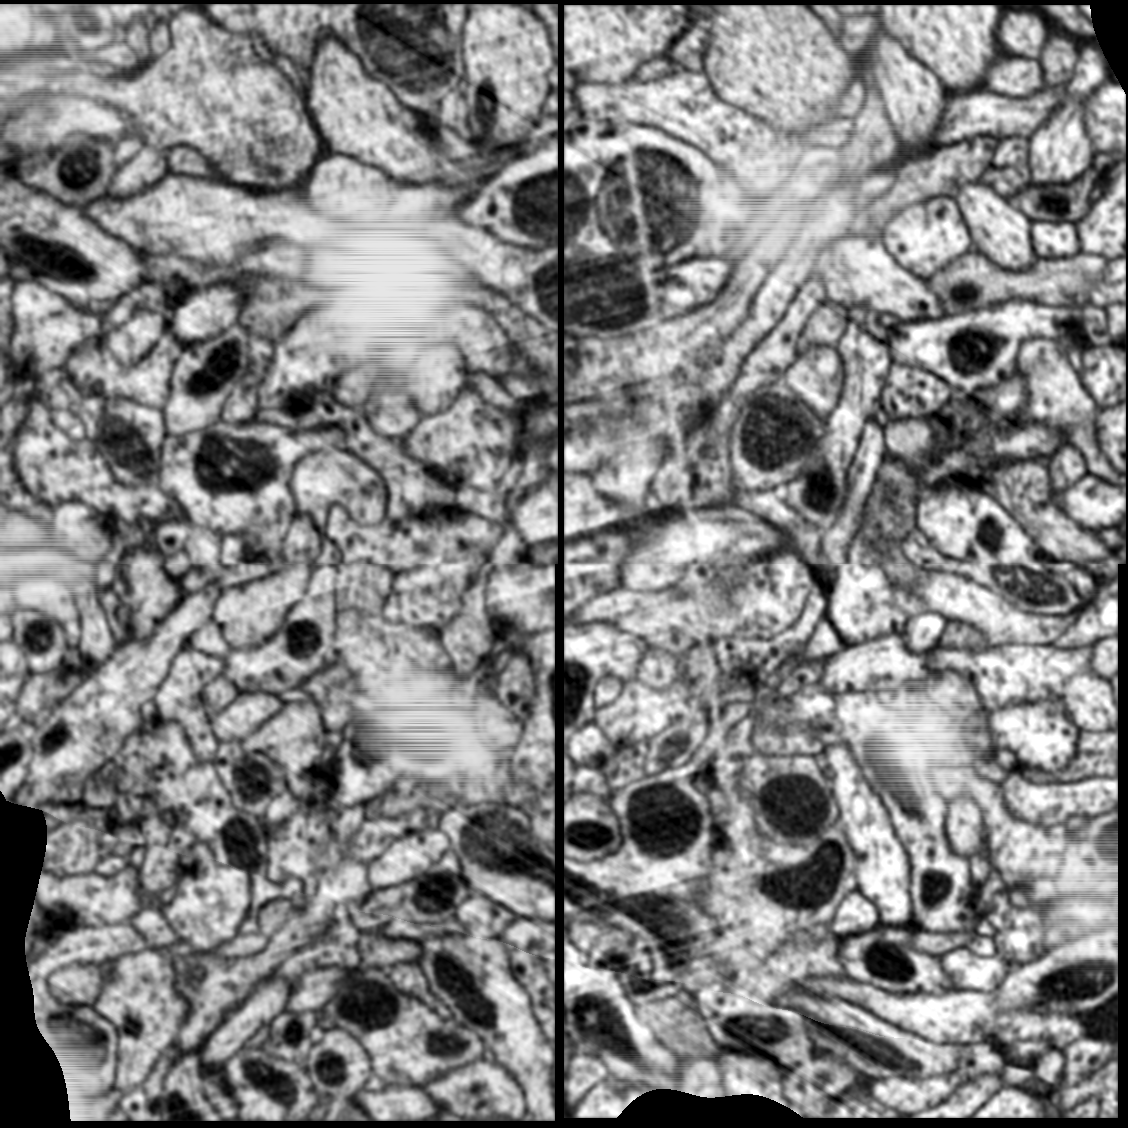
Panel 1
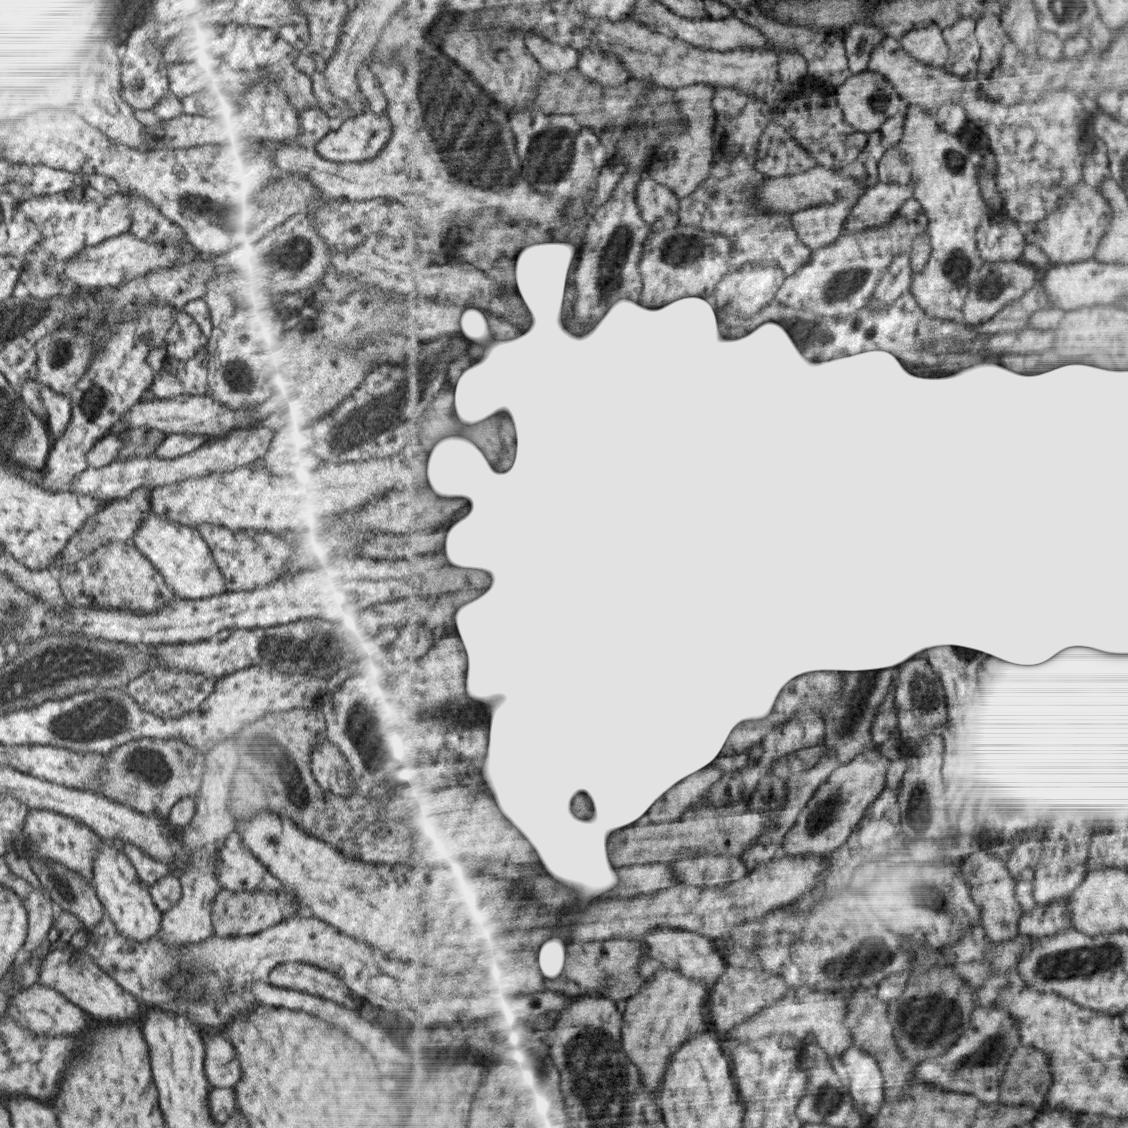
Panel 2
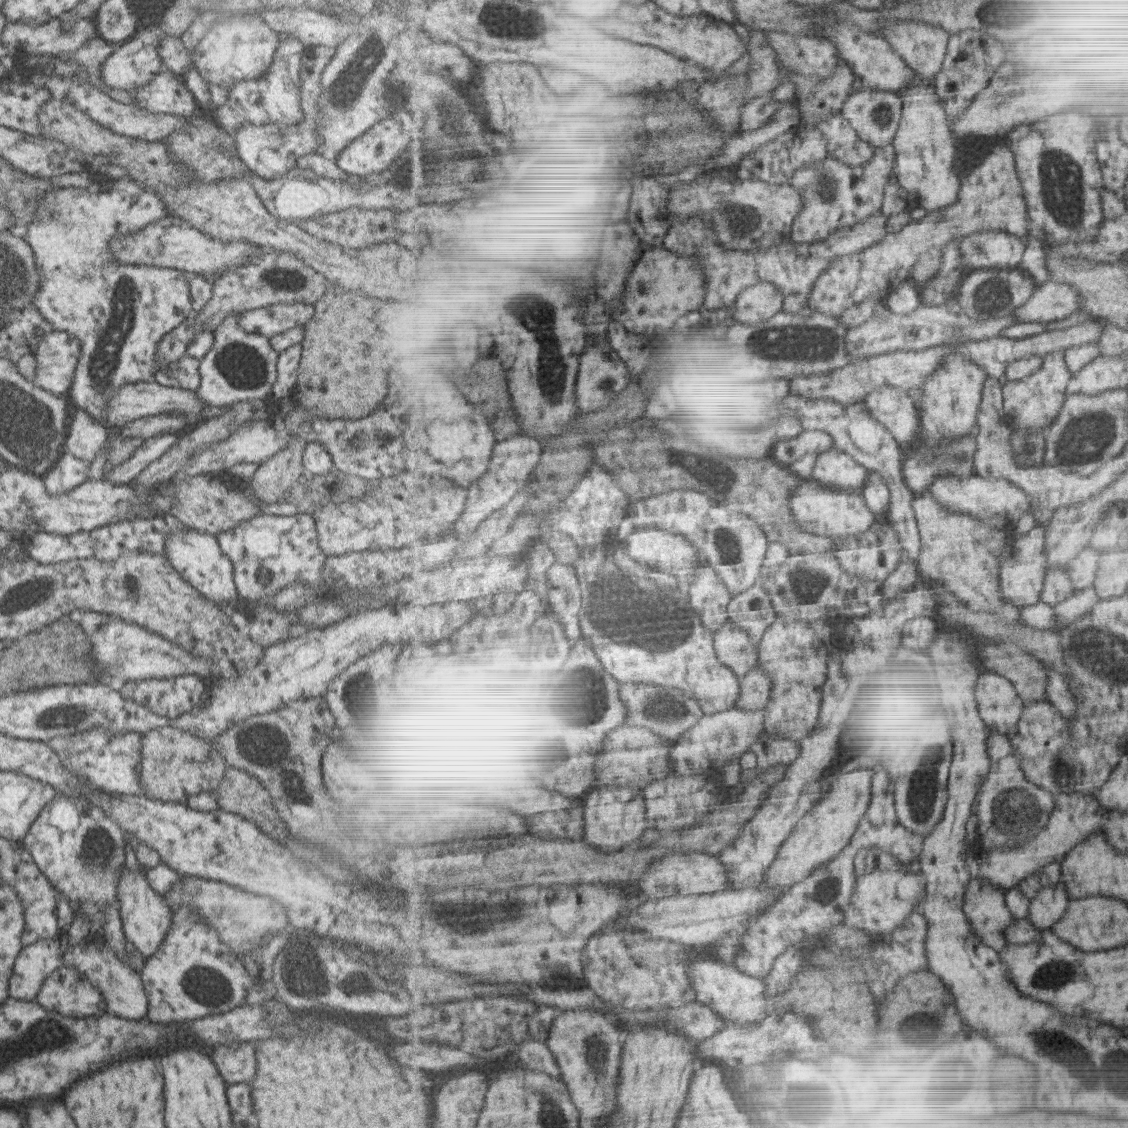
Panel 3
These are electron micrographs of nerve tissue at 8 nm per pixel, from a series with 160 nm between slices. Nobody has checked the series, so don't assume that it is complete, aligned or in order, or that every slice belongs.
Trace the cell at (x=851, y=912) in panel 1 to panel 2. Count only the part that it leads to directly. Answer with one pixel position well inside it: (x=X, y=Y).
(x=359, y=136)

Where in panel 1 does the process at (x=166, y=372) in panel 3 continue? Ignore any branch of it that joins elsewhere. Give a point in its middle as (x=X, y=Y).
(x=959, y=697)

